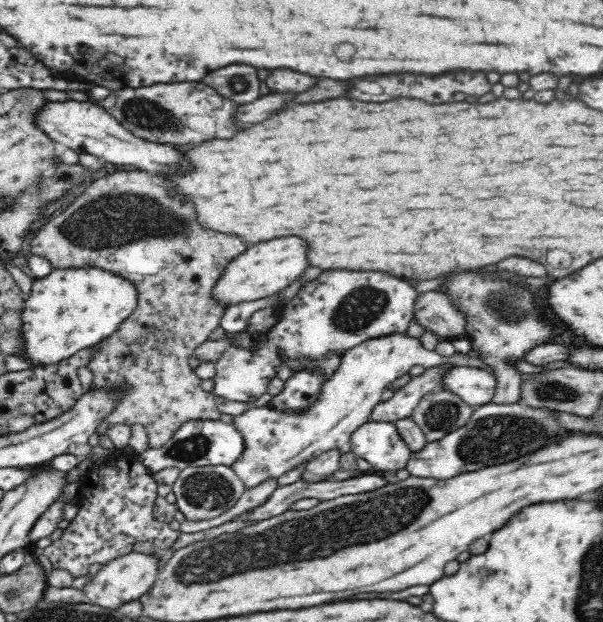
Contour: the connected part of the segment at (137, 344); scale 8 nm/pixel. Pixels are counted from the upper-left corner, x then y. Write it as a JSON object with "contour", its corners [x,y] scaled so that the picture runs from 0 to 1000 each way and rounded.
{"contour":[[[184,273],[146,291],[80,360],[56,373],[43,400],[46,410],[80,418],[86,432],[153,429],[176,434],[216,453],[227,468],[229,479],[219,505],[192,534],[153,558],[149,579],[143,582],[143,590],[154,601],[143,629],[176,629],[192,638],[192,650],[163,685],[163,699],[177,698],[186,685],[237,683],[245,696],[249,720],[269,722],[308,678],[365,672],[355,633],[332,622],[335,609],[315,590],[312,576],[363,524],[375,495],[352,481],[353,465],[362,447],[371,441],[375,426],[408,402],[398,383],[338,373],[338,367],[325,357],[318,325],[308,325],[308,318],[292,312],[275,289],[257,280]]]}

